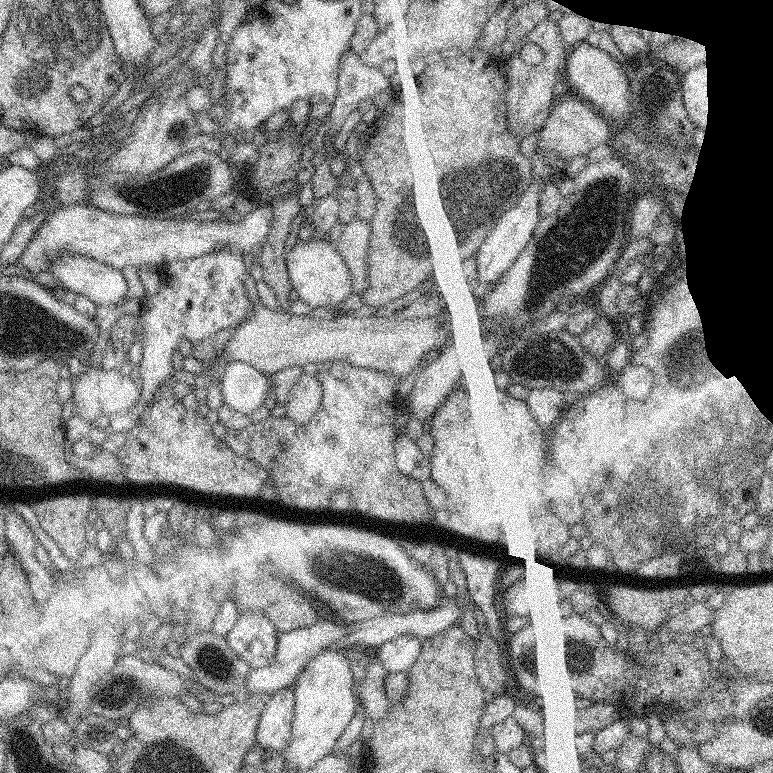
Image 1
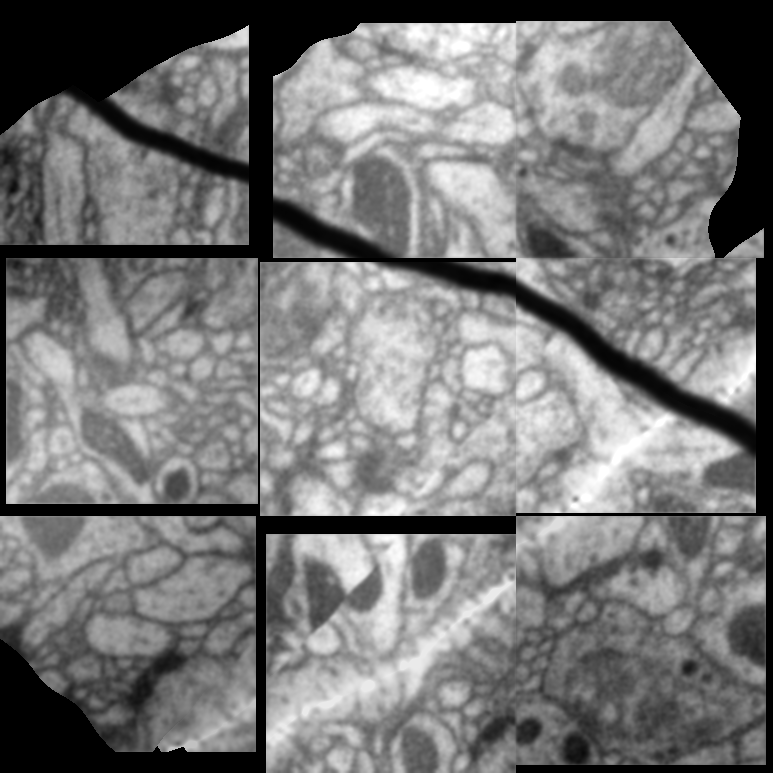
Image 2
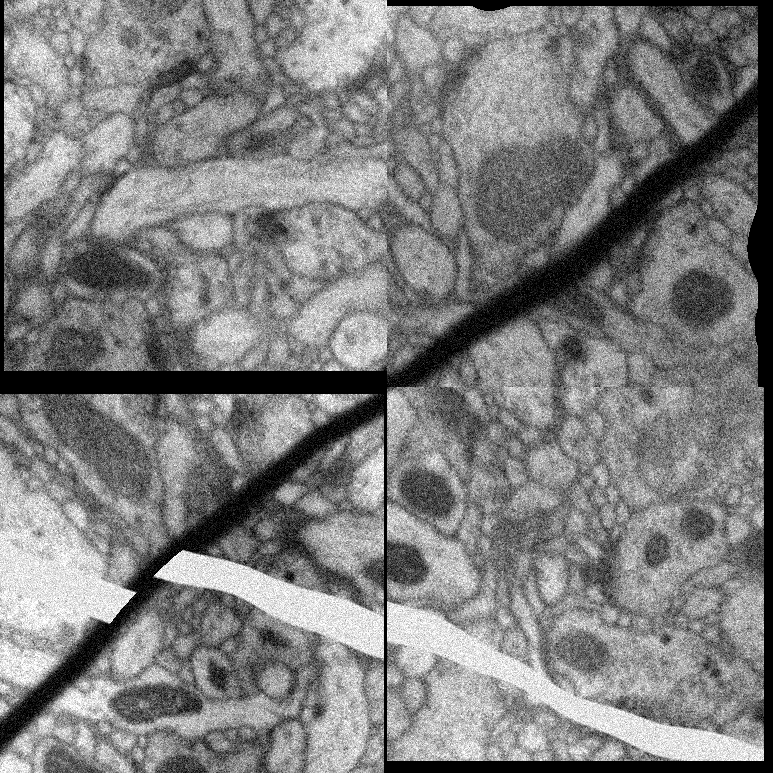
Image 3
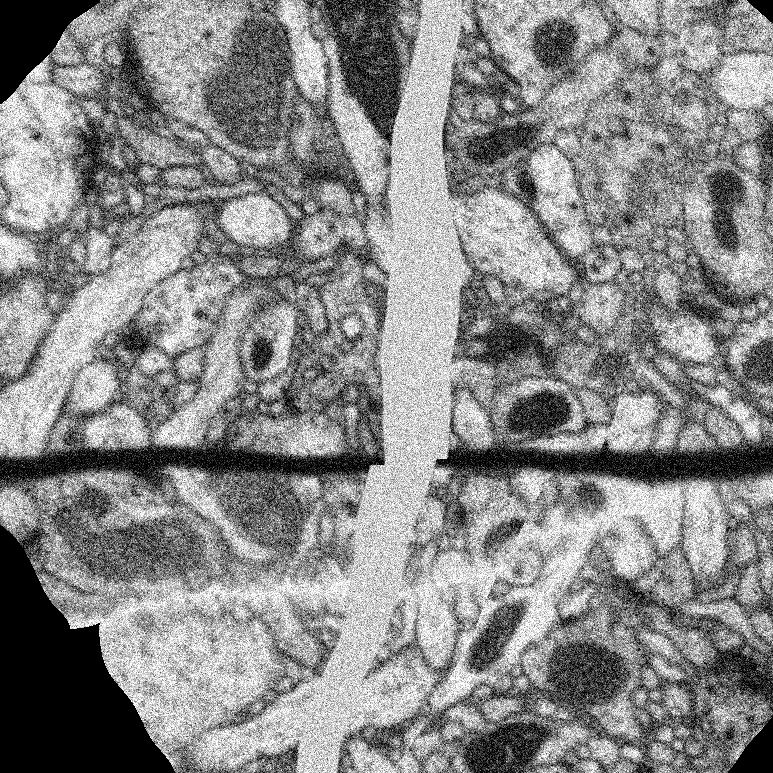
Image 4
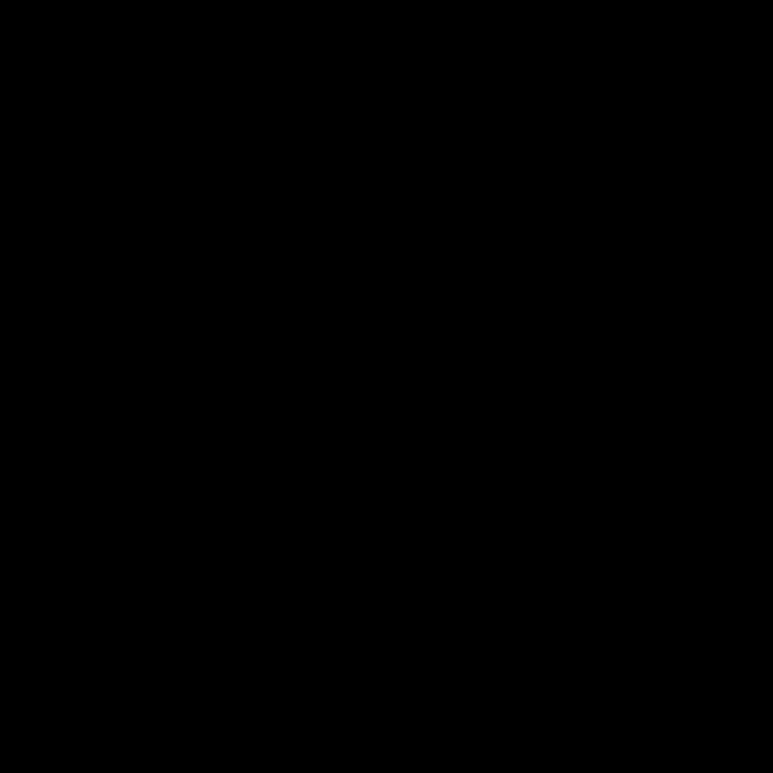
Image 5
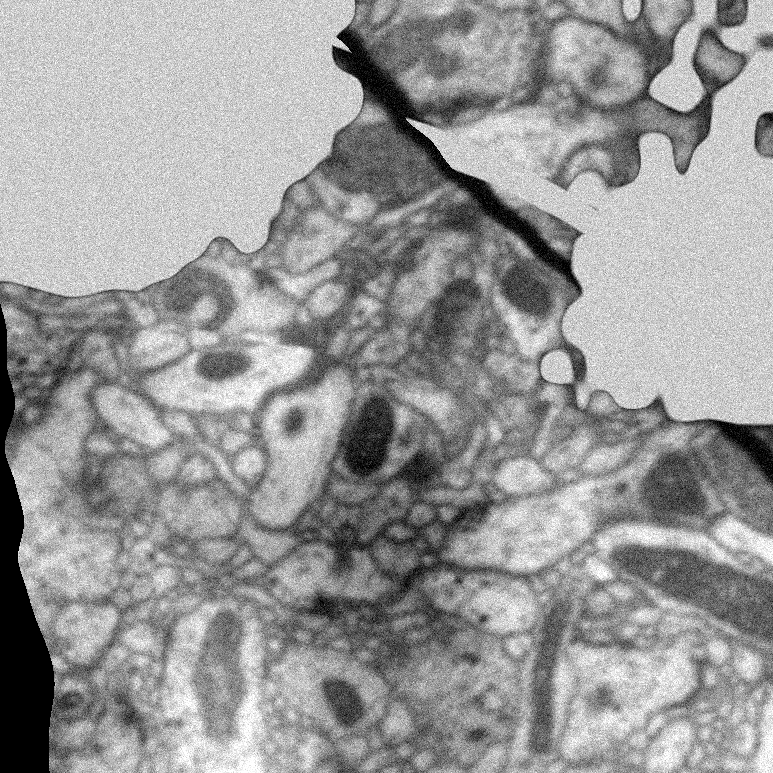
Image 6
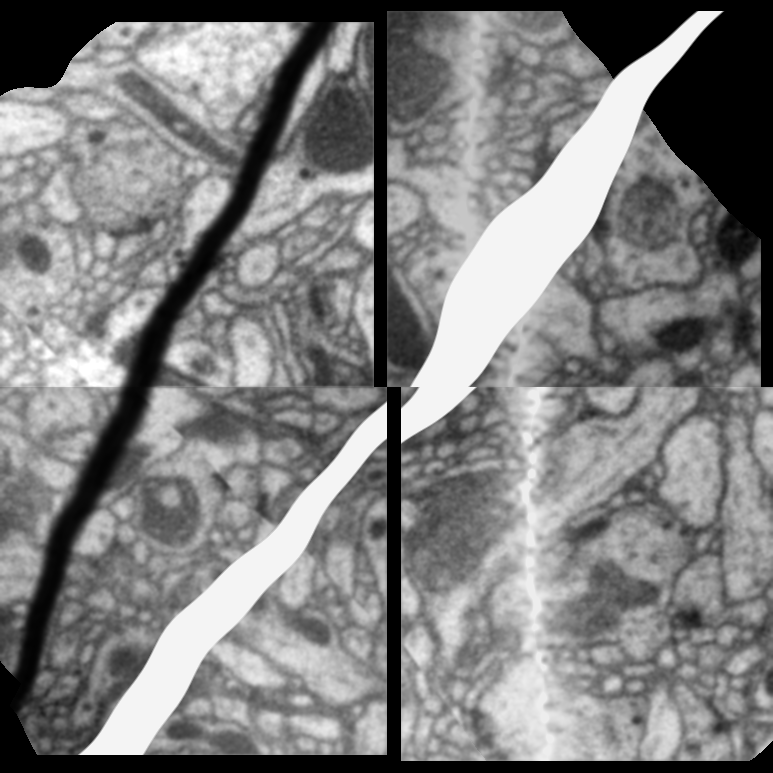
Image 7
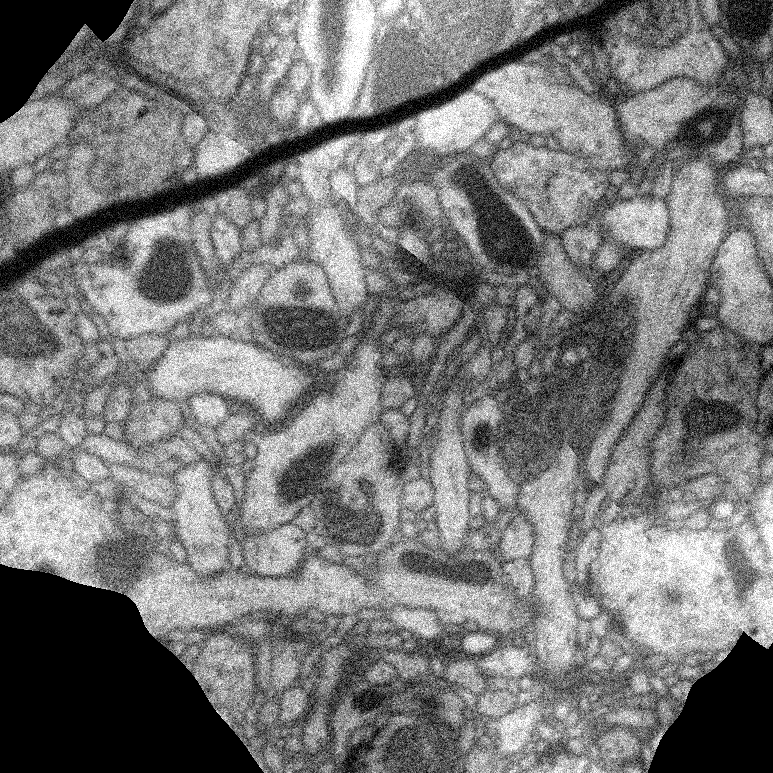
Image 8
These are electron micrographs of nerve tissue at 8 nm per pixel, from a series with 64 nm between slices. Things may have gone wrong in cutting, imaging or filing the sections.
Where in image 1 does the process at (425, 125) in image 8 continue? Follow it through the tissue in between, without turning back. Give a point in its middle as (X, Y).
(312, 268)

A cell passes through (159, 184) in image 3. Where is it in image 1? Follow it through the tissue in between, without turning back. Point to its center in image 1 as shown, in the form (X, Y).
(117, 241)

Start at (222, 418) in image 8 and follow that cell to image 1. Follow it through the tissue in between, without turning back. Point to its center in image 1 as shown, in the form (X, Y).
(397, 655)

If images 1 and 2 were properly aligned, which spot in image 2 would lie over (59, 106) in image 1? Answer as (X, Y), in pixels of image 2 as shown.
(565, 113)

